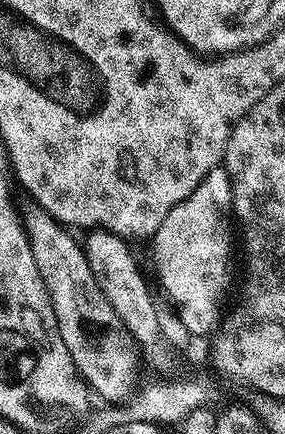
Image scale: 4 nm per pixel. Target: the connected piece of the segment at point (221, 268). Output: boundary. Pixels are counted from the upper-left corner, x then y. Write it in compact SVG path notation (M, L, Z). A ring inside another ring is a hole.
M225 166L213 167L200 181L198 188L180 205L176 205L164 217L160 229L152 237L154 243L154 265L158 269L158 279L171 299L173 310L184 323L191 336L209 336L217 332L223 318L222 298L230 287L230 231L232 235L232 189Z

